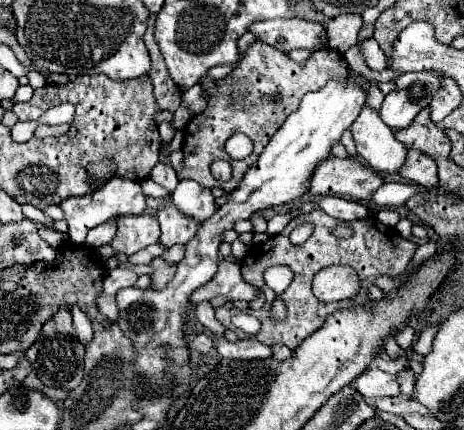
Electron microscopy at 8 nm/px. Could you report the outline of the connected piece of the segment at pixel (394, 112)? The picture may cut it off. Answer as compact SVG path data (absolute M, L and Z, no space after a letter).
M407 72L401 74L395 82L397 90L385 96L385 102L379 110L383 122L391 130L407 128L417 112L429 106L433 94L439 90L441 78L433 72Z

